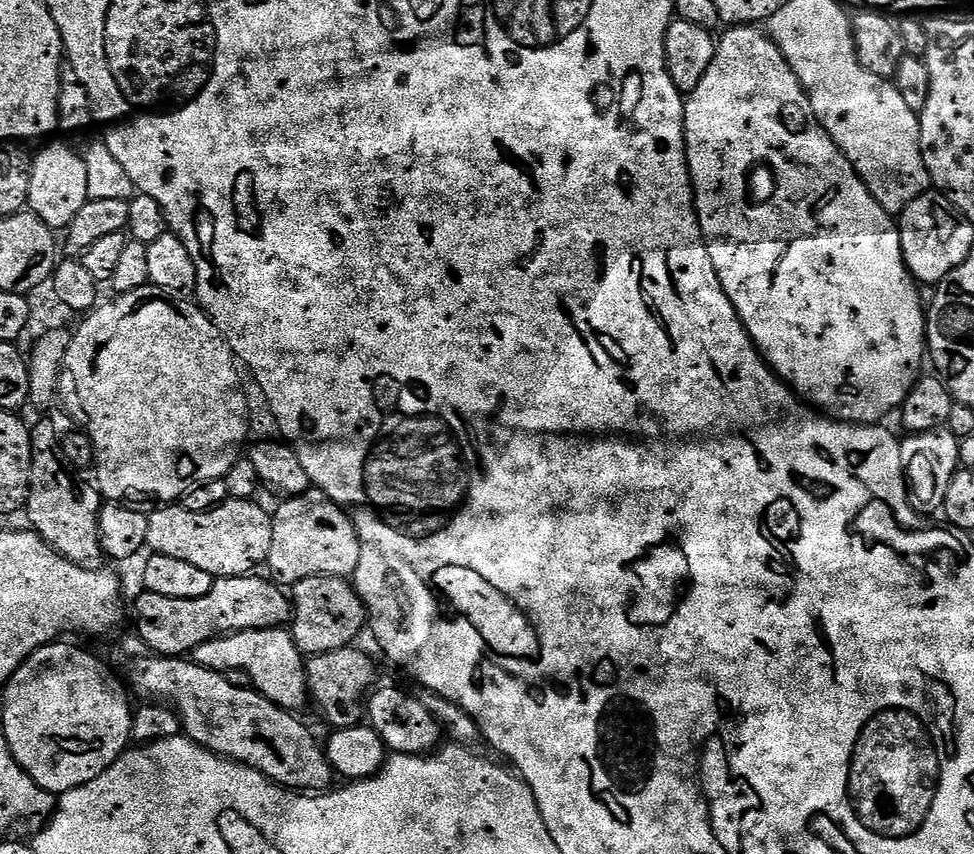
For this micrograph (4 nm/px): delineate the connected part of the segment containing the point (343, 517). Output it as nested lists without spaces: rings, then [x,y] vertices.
[[[309,490],[301,496],[290,496],[272,516],[274,542],[266,568],[281,585],[291,586],[306,578],[319,576],[355,577],[360,557],[360,536],[347,511],[319,490]]]

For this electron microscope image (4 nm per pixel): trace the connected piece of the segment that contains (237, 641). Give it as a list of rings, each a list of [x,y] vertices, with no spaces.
[[[287,627],[259,628],[242,630],[215,636],[210,642],[202,642],[190,653],[193,664],[209,668],[211,672],[233,674],[245,672],[252,681],[251,687],[261,692],[270,702],[279,708],[300,710],[304,703],[309,703],[308,670],[306,657],[298,650],[291,631]]]

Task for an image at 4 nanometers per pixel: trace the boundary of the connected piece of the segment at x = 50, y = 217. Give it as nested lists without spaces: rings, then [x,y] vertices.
[[[45,143],[39,153],[35,153],[30,174],[30,194],[28,208],[46,222],[53,230],[67,229],[68,223],[86,206],[89,200],[86,190],[86,162],[79,151],[67,148],[64,144]]]

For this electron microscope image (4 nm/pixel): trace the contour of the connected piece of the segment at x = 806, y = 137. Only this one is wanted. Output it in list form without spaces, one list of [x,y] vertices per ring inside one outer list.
[[[732,26],[727,29],[728,32],[723,37],[719,37],[716,53],[714,54],[714,62],[710,62],[710,70],[706,70],[702,82],[698,82],[698,86],[693,92],[687,93],[684,102],[684,149],[688,152],[688,173],[692,176],[692,191],[696,197],[696,216],[700,220],[700,229],[704,235],[706,246],[710,250],[710,262],[714,262],[714,270],[718,274],[718,282],[722,282],[722,290],[726,290],[726,294],[730,298],[730,302],[734,306],[734,310],[738,314],[738,318],[743,322],[744,329],[748,331],[748,337],[756,343],[756,349],[761,356],[768,361],[768,367],[776,373],[779,379],[783,380],[789,388],[798,393],[799,399],[805,405],[811,406],[813,409],[819,410],[823,415],[833,419],[842,420],[846,424],[874,424],[879,425],[883,416],[888,416],[897,411],[904,399],[910,394],[910,390],[916,384],[917,380],[922,375],[920,367],[926,364],[926,304],[925,301],[920,301],[921,289],[918,287],[917,281],[914,279],[911,272],[908,271],[908,266],[904,262],[904,251],[900,245],[900,230],[897,221],[894,219],[893,213],[885,210],[884,207],[874,198],[874,194],[870,194],[870,190],[864,184],[864,179],[856,173],[854,166],[846,158],[846,154],[842,154],[840,147],[834,142],[834,138],[830,138],[830,134],[818,122],[818,118],[814,114],[814,106],[810,102],[808,93],[805,92],[800,79],[794,74],[794,70],[786,62],[786,58],[782,54],[782,50],[768,35],[767,31],[761,30],[756,26]]]

